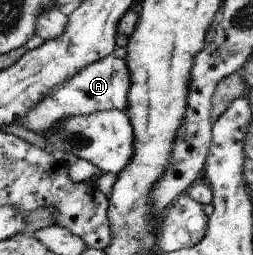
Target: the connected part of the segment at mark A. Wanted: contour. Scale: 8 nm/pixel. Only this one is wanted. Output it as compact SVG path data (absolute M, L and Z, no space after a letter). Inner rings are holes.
M110 55L86 66L65 84L56 86L44 100L39 101L16 124L37 135L46 135L63 121L74 116L86 117L93 113L110 110L126 112L132 85L129 64L125 60Z

